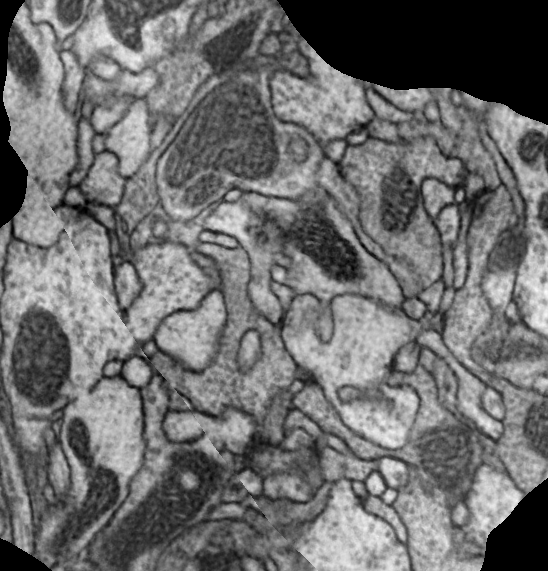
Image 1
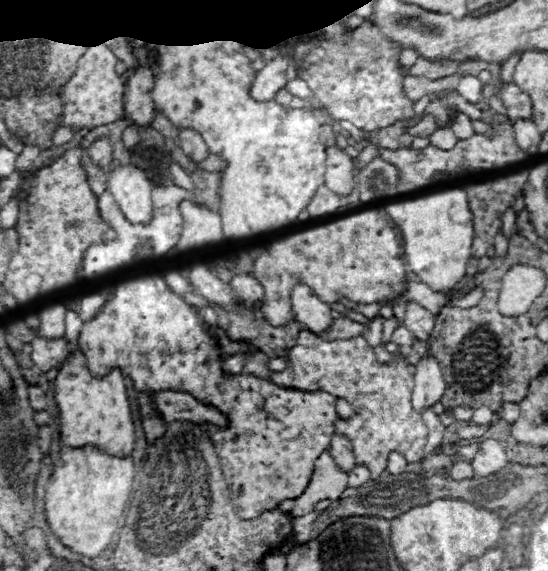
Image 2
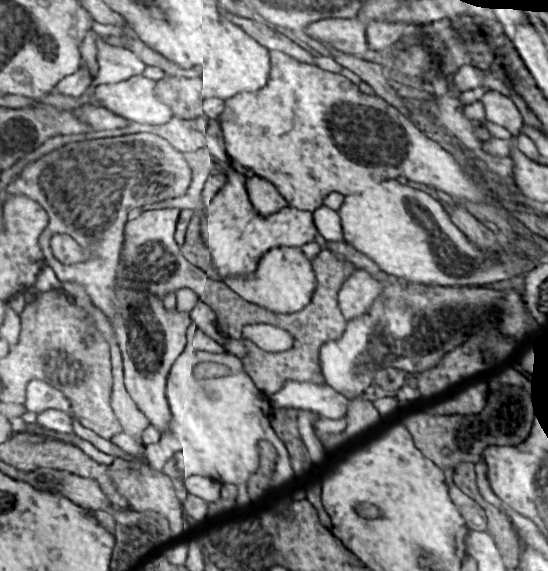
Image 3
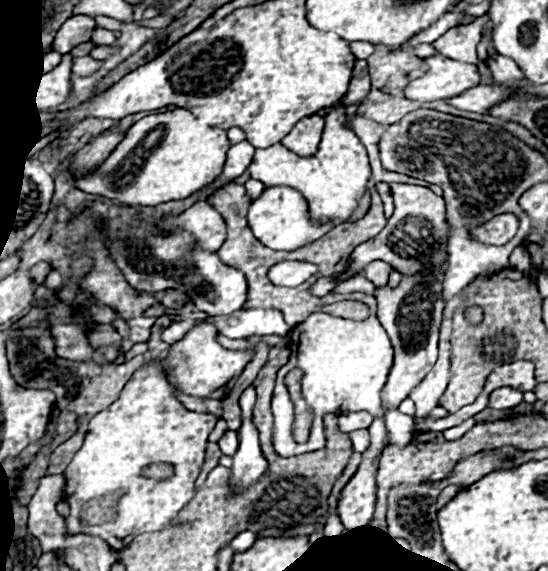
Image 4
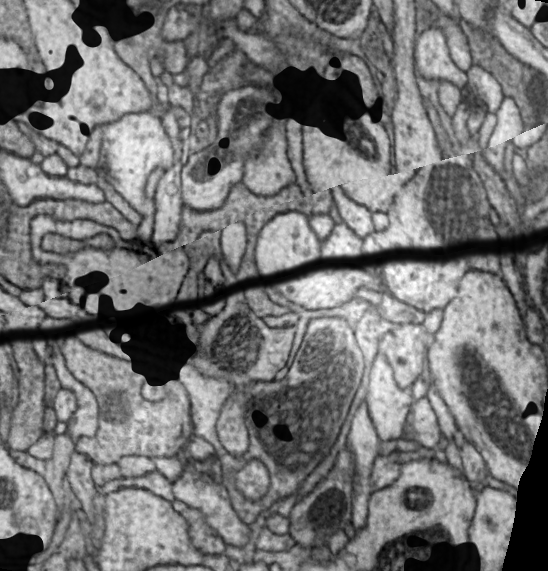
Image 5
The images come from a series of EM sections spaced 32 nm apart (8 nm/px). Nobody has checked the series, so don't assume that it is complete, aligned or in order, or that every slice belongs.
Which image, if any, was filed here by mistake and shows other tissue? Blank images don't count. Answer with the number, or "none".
2

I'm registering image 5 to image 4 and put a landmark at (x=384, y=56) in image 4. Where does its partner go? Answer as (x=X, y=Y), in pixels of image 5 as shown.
(x=422, y=342)

